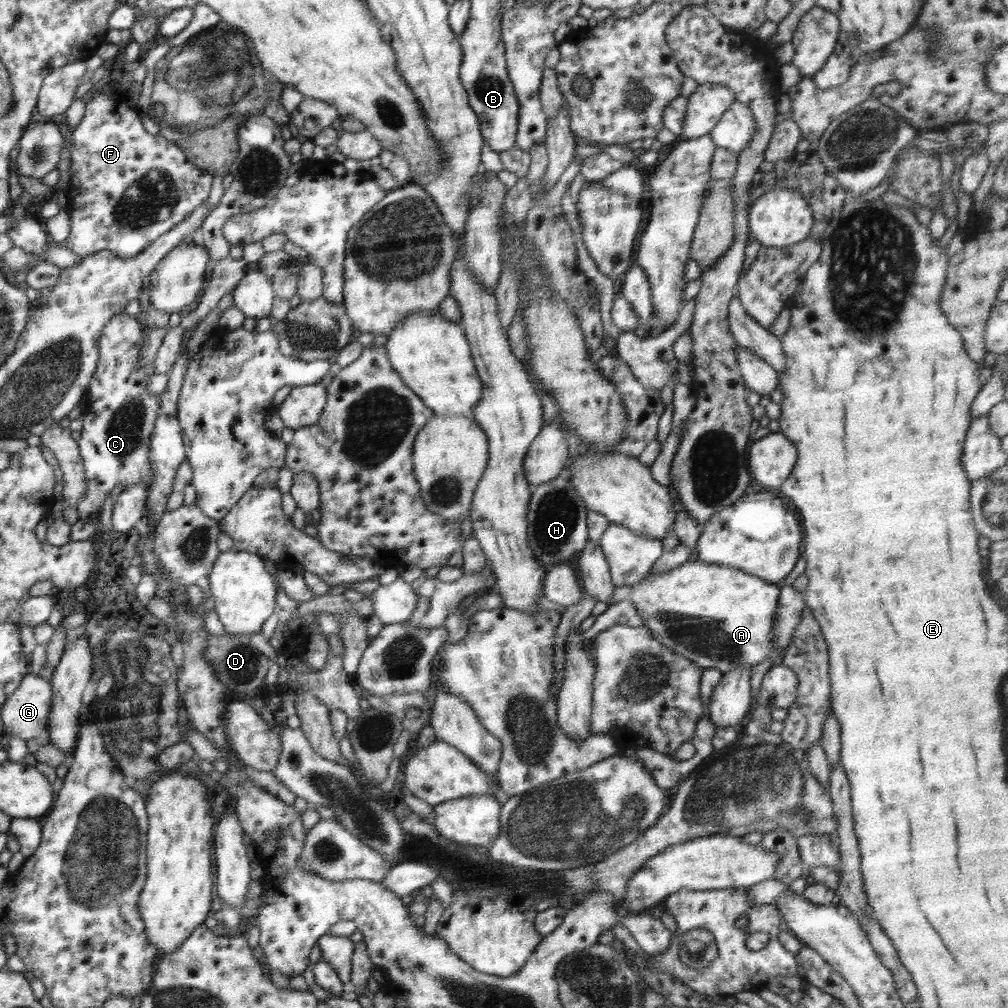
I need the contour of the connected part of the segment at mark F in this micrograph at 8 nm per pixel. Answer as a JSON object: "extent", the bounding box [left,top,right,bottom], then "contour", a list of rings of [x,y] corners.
{"extent":[64,85,213,259],"contour":[[[113,85],[104,87],[86,103],[84,116],[72,133],[71,178],[67,190],[70,234],[64,249],[83,257],[100,251],[110,251],[123,259],[138,255],[207,201],[211,191],[213,176],[192,164],[178,145],[160,134],[148,132],[140,108],[132,104],[133,92],[116,91]]]}

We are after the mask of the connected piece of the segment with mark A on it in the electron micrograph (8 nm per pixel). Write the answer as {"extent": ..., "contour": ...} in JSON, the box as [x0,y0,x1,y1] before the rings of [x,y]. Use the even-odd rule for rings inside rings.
{"extent":[629,558,781,674],"contour":[[[692,558],[662,574],[648,572],[632,586],[629,597],[646,629],[664,646],[691,660],[703,670],[714,668],[723,674],[733,669],[748,670],[750,674],[772,654],[774,646],[774,616],[781,588],[740,569],[702,562]]]}

